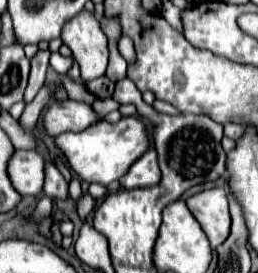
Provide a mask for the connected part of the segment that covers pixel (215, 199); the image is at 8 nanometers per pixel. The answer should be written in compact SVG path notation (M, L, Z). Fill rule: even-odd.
M206 189L186 199L188 209L202 225L204 233L210 239L212 249L222 245L230 235L230 211L228 211L228 195L226 189Z

